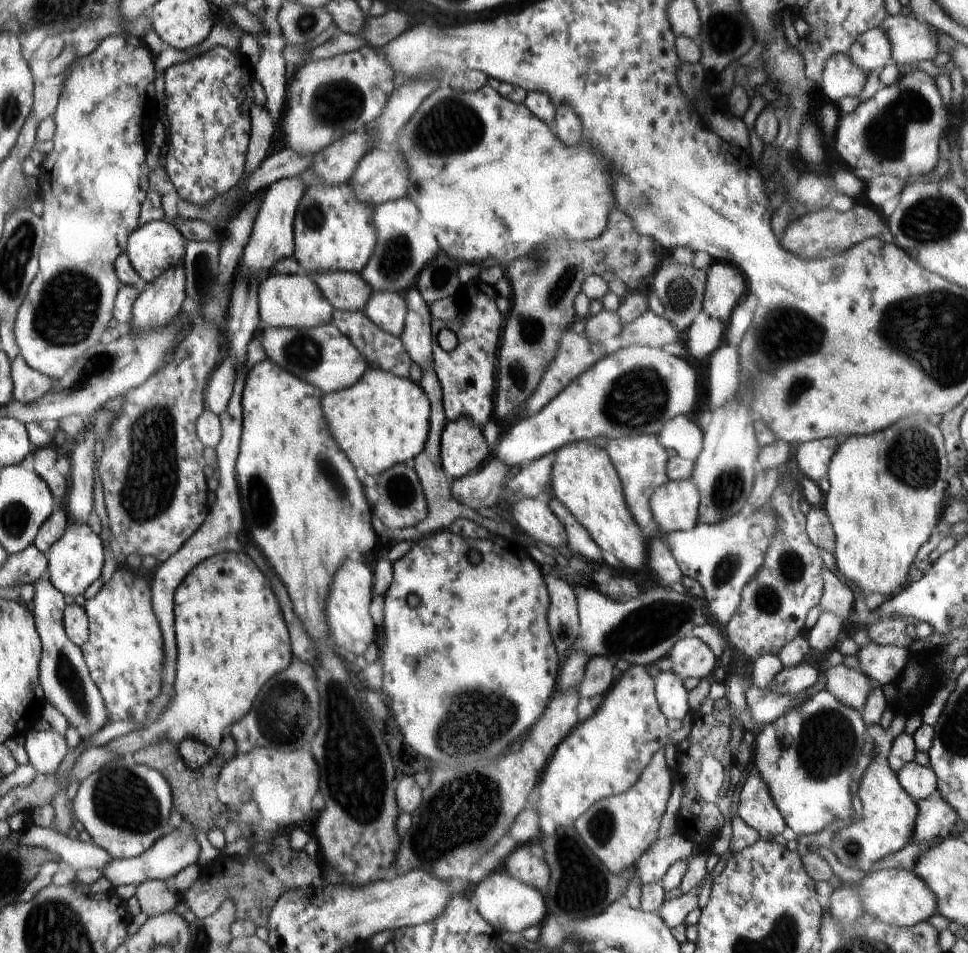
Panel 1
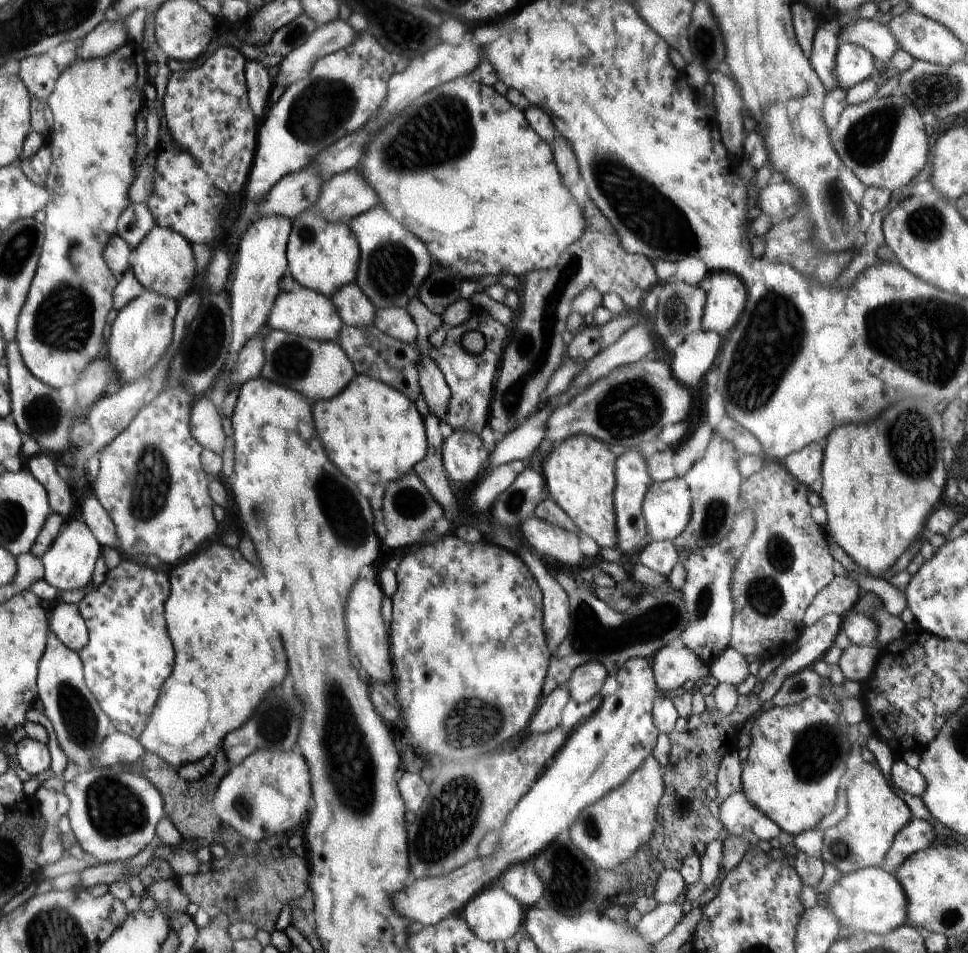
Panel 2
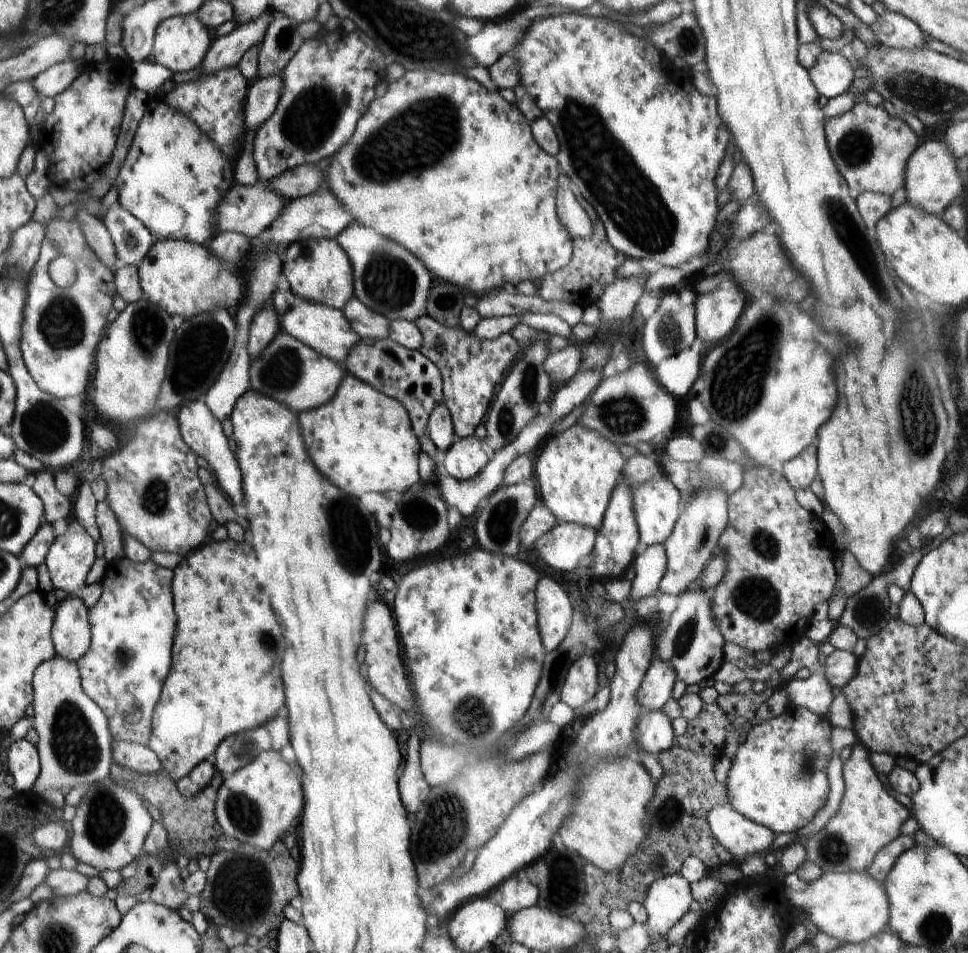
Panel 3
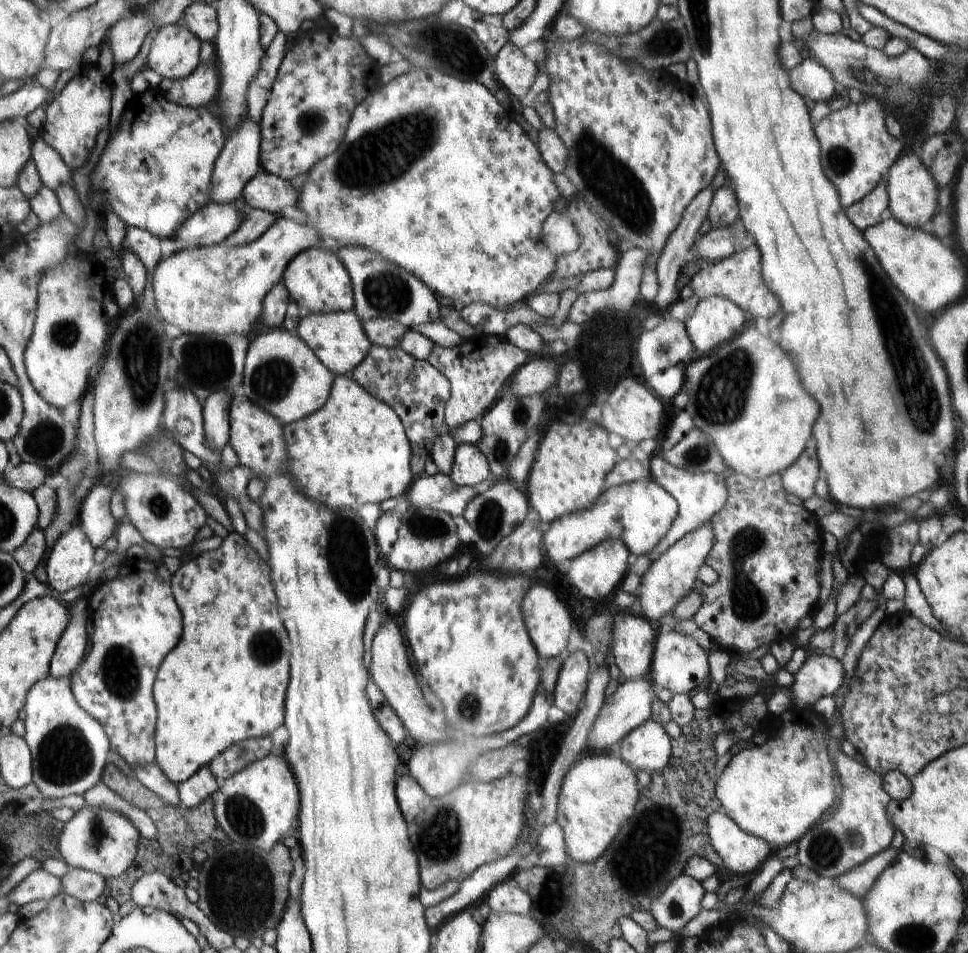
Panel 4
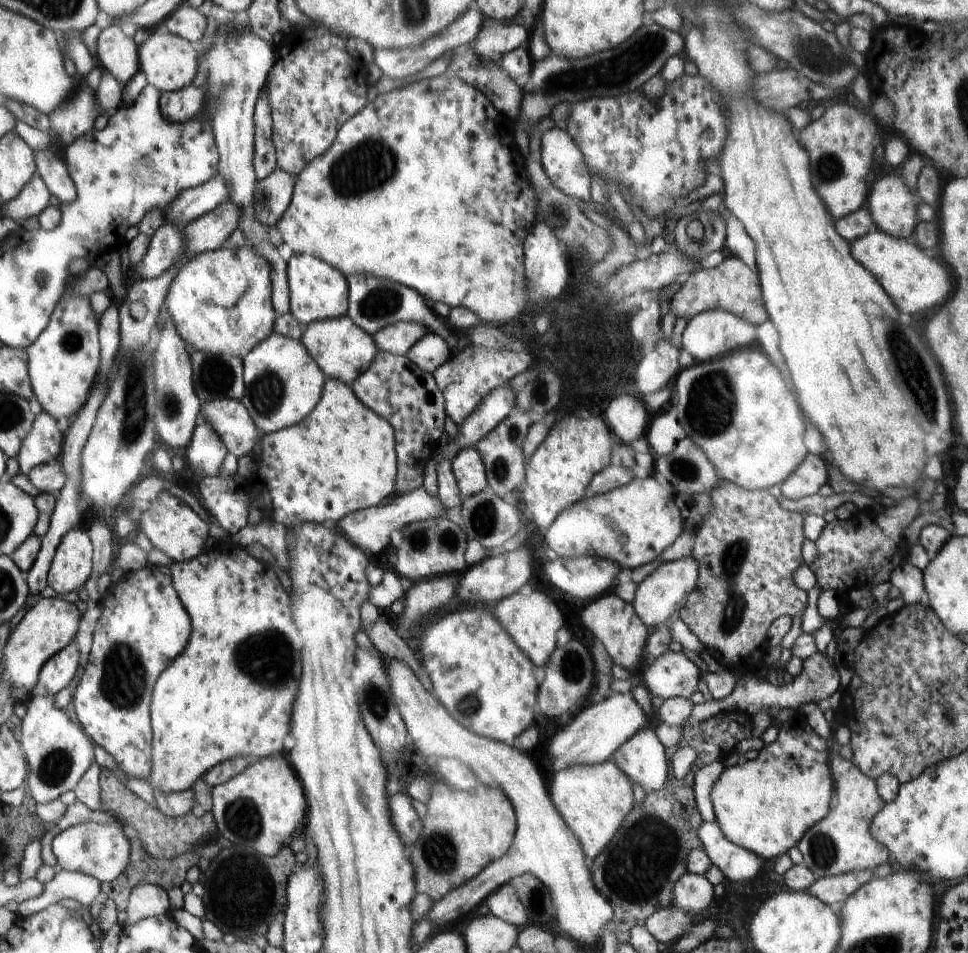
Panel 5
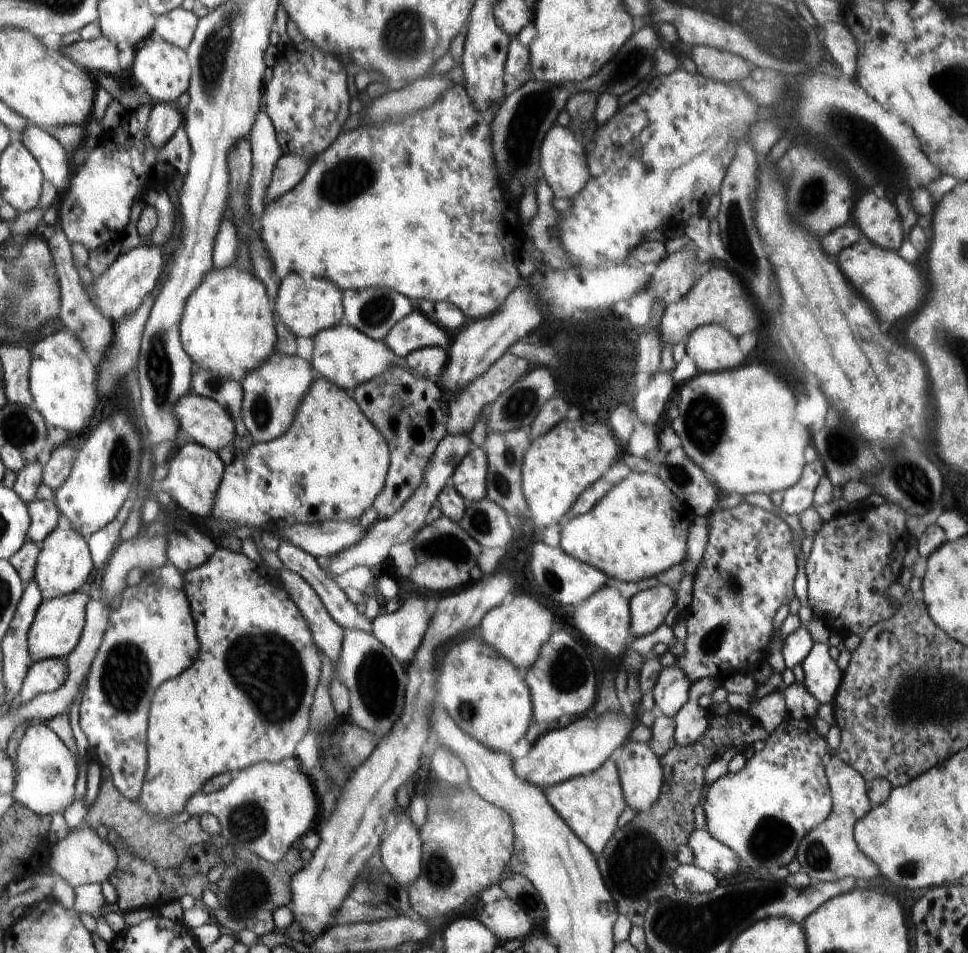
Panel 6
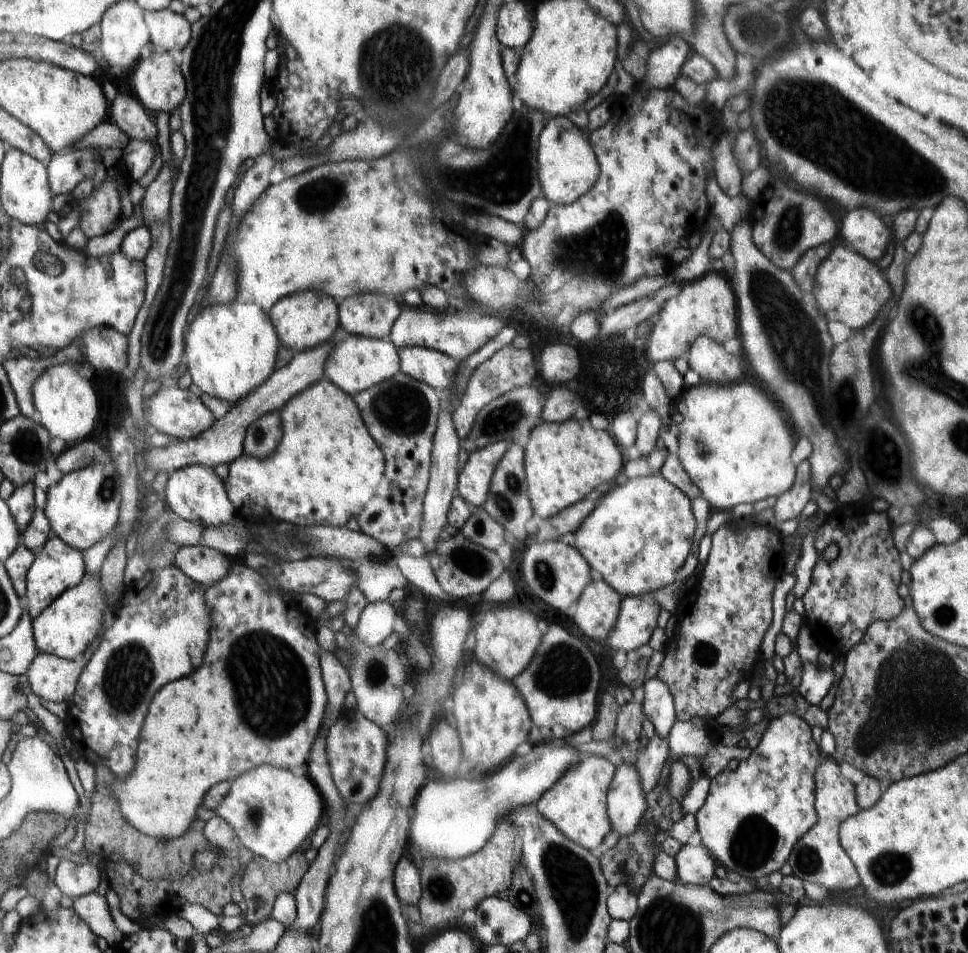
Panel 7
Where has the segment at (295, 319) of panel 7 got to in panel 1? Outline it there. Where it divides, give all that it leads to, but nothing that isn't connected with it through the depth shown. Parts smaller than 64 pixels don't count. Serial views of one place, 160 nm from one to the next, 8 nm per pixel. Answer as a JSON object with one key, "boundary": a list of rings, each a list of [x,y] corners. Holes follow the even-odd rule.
{"boundary":[[[349,182],[335,187],[326,183],[310,186],[299,202],[294,220],[293,256],[305,274],[332,271],[360,273],[378,244],[374,212],[374,207],[359,200]]]}

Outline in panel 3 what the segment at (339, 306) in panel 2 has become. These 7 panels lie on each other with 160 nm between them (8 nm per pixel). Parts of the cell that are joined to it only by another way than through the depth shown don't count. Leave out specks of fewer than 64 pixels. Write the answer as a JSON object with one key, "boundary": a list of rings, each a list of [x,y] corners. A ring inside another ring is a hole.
{"boundary":[[[353,296],[342,311],[361,338],[368,337],[376,340],[388,338],[391,320],[373,311],[360,302],[360,299]]]}

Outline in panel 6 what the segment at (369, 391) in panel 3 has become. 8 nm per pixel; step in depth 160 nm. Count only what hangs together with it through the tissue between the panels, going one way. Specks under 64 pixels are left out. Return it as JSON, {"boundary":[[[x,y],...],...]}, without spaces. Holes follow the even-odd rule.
{"boundary":[[[319,377],[314,380],[314,384],[312,384],[312,388],[310,388],[310,392],[306,396],[308,396],[308,402],[304,402],[304,406],[300,406],[300,418],[296,418],[296,422],[292,422],[291,428],[287,430],[286,434],[274,441],[253,444],[247,451],[241,452],[242,466],[246,468],[246,472],[254,472],[254,476],[260,478],[258,480],[260,484],[256,484],[256,490],[254,492],[246,492],[246,498],[248,498],[246,502],[248,504],[242,504],[242,506],[240,506],[240,474],[238,474],[238,466],[236,466],[239,461],[239,450],[233,449],[234,459],[226,466],[226,472],[223,473],[222,484],[219,486],[219,492],[215,498],[215,508],[212,511],[212,515],[234,522],[234,504],[236,504],[236,524],[245,524],[257,529],[278,530],[280,527],[292,526],[293,524],[314,524],[314,522],[324,522],[324,520],[358,524],[362,514],[373,506],[374,499],[384,488],[387,474],[391,468],[391,455],[386,439],[364,416],[360,406],[351,397],[350,393],[336,386],[328,379]]]}

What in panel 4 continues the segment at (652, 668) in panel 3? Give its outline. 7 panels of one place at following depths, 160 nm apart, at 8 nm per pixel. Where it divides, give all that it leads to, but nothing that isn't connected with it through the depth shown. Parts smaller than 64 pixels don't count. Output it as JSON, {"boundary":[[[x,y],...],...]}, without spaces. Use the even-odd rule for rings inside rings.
{"boundary":[[[644,677],[638,681],[622,680],[616,691],[609,698],[605,698],[596,720],[587,736],[587,746],[602,752],[608,750],[612,744],[620,742],[628,733],[651,719],[652,701],[657,697],[657,686]]]}

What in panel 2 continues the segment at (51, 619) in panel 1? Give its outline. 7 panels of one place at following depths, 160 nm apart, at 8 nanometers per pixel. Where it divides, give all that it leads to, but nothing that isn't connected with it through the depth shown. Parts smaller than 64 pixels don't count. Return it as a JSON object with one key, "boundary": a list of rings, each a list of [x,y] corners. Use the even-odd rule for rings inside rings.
{"boundary":[[[54,631],[48,633],[47,648],[42,660],[39,662],[39,674],[36,684],[38,699],[42,700],[43,704],[43,713],[54,727],[58,746],[60,746],[60,750],[66,755],[67,762],[72,762],[80,773],[92,769],[96,755],[99,753],[100,745],[107,738],[108,726],[110,726],[111,720],[102,712],[96,697],[86,686],[83,677],[83,661],[79,657],[79,654],[63,642],[60,642]]]}

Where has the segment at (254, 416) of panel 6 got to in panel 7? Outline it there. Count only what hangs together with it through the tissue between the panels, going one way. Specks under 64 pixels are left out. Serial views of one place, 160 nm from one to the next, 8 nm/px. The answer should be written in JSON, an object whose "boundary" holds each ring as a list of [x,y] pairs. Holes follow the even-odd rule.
{"boundary":[[[279,412],[266,413],[257,418],[245,432],[243,453],[267,459],[278,449],[283,438],[283,423]]]}

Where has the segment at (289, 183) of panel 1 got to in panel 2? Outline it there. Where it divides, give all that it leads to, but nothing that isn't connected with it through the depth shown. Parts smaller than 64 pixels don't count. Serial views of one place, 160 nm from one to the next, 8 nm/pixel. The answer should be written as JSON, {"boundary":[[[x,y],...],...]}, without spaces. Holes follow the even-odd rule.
{"boundary":[[[268,217],[252,222],[241,237],[236,268],[232,272],[234,280],[231,290],[228,290],[233,335],[227,354],[226,371],[237,361],[239,350],[256,333],[264,332],[268,327],[267,321],[270,320],[271,310],[274,308],[276,297],[281,293],[280,279],[290,271],[287,245],[290,242],[292,228],[294,226],[287,218]]]}

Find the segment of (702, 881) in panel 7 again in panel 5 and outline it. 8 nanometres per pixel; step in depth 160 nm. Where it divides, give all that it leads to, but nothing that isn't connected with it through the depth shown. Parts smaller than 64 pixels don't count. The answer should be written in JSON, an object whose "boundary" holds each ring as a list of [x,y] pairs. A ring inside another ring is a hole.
{"boundary":[[[718,821],[703,822],[697,833],[711,864],[719,868],[726,878],[743,882],[758,874],[763,860],[752,851],[730,842],[724,836]]]}

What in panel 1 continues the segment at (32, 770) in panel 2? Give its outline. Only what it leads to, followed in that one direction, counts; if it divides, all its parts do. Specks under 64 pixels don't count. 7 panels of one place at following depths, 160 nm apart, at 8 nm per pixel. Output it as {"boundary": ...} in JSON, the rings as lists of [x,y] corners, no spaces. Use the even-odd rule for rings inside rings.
{"boundary":[[[28,729],[24,732],[23,748],[29,762],[35,771],[43,775],[56,774],[60,764],[66,760],[68,748],[64,736],[53,729],[35,731]]]}

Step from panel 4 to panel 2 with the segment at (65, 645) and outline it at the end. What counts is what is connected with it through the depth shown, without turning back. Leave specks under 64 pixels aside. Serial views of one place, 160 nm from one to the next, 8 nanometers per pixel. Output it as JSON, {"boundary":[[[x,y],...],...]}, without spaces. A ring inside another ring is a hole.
{"boundary":[[[61,602],[52,609],[49,616],[51,631],[73,651],[79,653],[88,644],[88,633],[85,620],[80,614],[78,604]]]}

